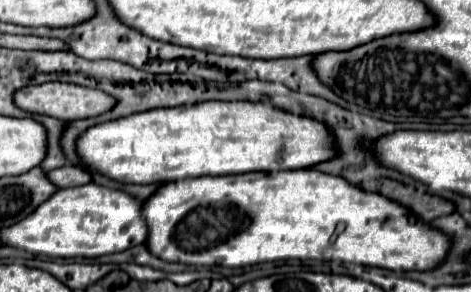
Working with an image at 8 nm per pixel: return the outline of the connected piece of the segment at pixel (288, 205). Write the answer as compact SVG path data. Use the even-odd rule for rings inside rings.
M311 168L303 170L285 170L285 172L249 172L241 176L201 176L201 178L189 178L189 180L179 180L179 182L167 182L159 186L145 202L143 202L143 214L145 214L145 224L147 224L147 240L145 246L149 252L159 256L165 262L181 262L189 266L229 266L229 268L241 268L241 266L253 266L261 262L275 262L275 260L341 260L341 262L353 262L353 264L363 264L363 266L377 266L377 268L387 268L387 270L429 270L435 268L447 254L449 250L449 238L439 232L429 228L425 222L415 222L403 206L395 206L395 202L387 202L387 198L379 198L379 194L367 194L359 190L357 186L349 184L347 180L331 174L323 174Z

